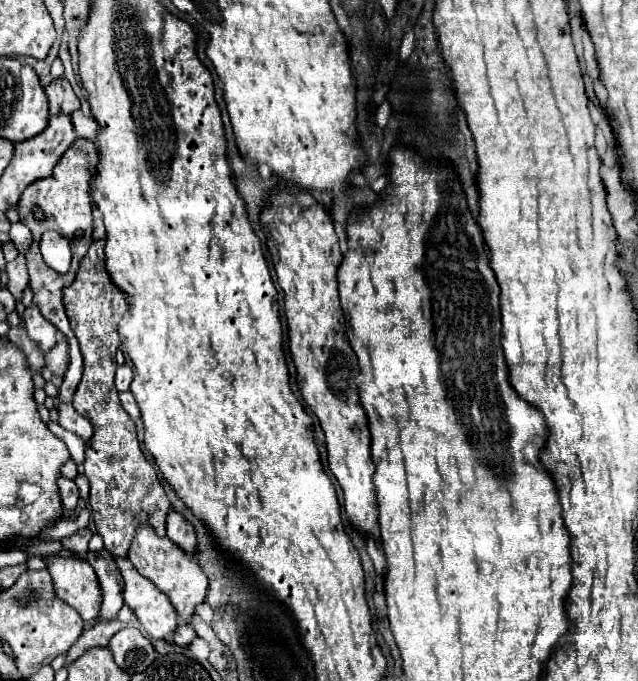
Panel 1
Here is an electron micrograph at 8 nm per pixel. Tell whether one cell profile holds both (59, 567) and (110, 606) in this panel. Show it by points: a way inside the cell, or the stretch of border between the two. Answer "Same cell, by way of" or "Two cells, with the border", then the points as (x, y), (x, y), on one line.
Two cells, with the border (81, 556), (92, 566), (100, 583), (101, 608), (98, 620)

